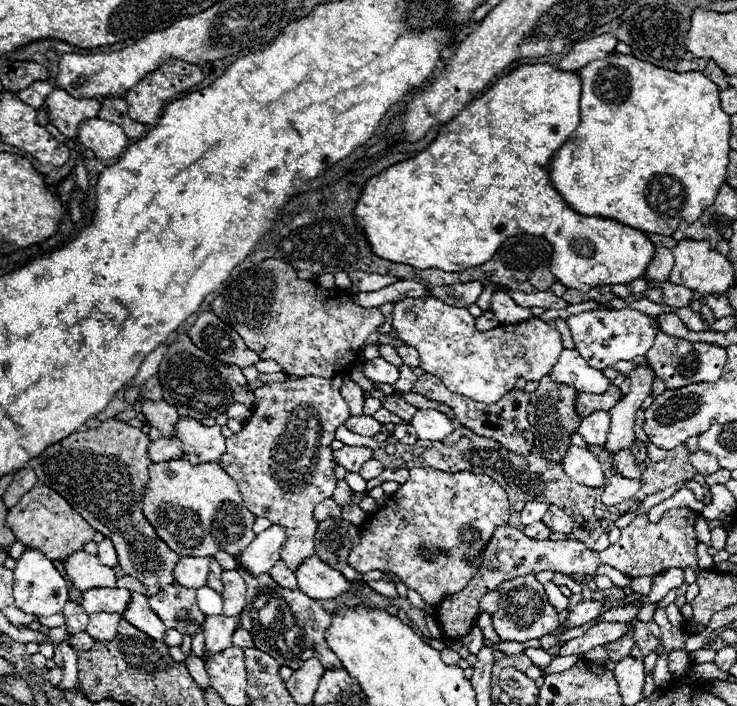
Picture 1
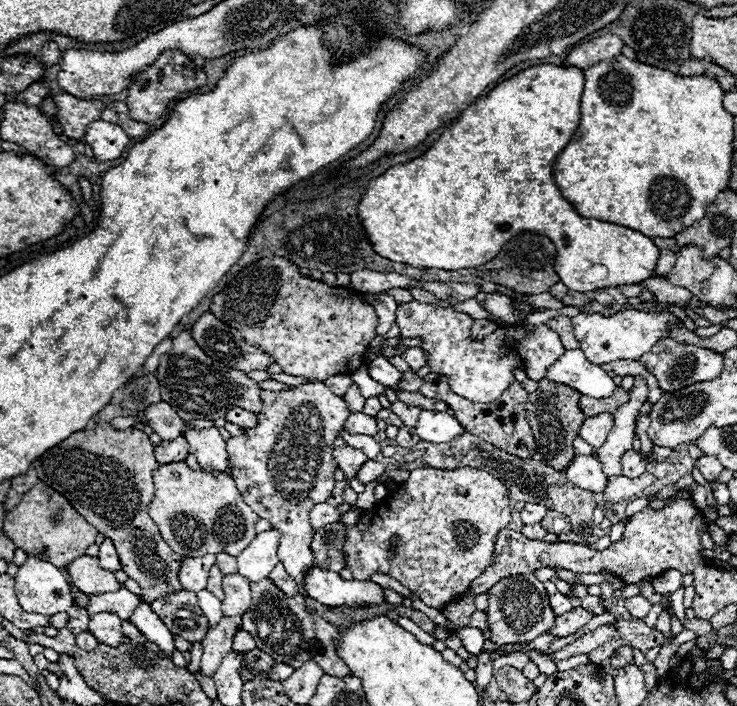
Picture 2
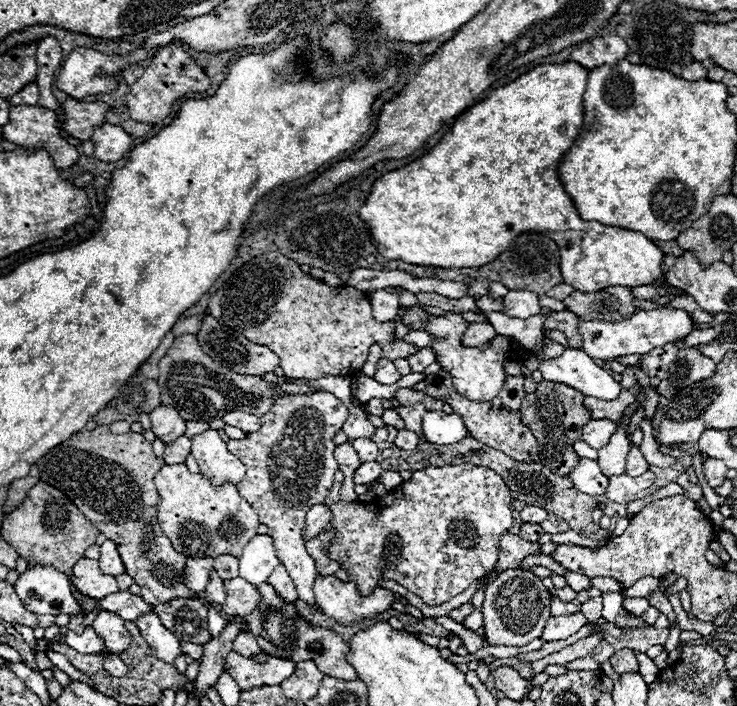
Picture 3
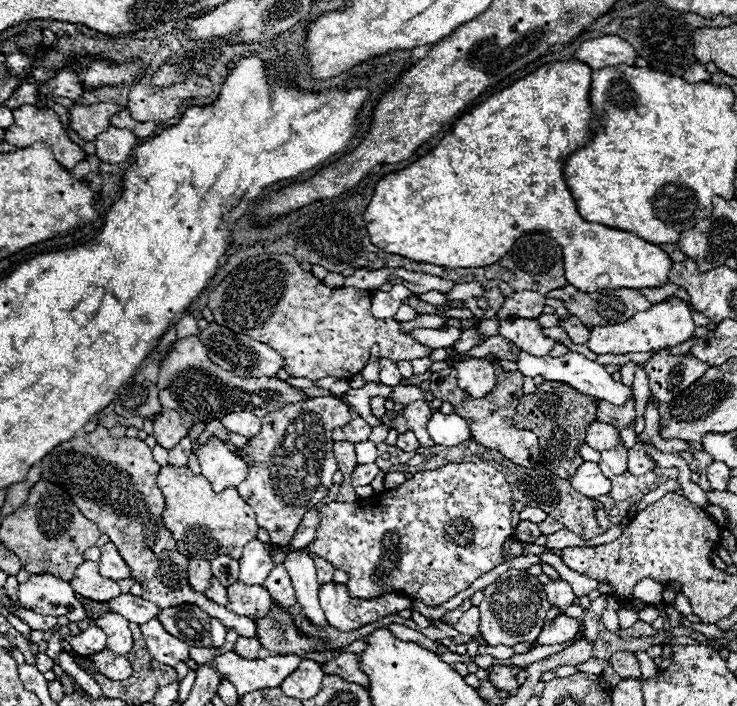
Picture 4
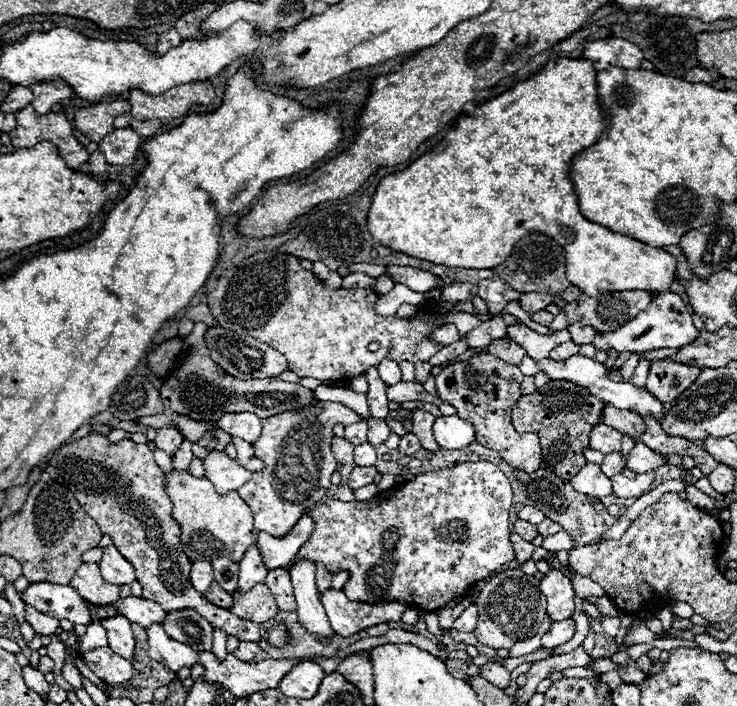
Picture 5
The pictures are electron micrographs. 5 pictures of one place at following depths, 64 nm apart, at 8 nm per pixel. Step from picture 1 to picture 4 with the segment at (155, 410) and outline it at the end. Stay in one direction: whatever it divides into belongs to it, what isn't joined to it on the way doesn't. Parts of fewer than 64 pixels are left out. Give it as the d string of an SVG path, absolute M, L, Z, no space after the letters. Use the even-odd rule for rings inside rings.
M172 410L160 412L154 418L156 418L154 420L154 438L166 450L172 450L180 442L180 438L184 438L188 432L182 418L176 416L176 412L172 412Z

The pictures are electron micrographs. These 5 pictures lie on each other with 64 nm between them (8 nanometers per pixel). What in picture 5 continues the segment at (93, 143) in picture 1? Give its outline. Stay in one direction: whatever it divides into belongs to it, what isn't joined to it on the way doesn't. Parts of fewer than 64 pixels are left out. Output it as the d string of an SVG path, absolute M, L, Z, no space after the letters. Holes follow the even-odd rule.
M116 128L114 132L110 132L102 142L100 142L100 150L104 152L104 158L108 164L114 166L132 166L138 156L140 156L140 148L142 148L142 136L134 130L128 128Z

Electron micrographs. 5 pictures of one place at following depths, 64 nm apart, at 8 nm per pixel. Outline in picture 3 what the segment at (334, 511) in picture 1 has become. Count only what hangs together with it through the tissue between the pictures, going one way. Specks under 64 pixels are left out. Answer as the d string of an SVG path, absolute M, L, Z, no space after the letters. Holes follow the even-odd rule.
M316 504L316 508L312 508L306 514L306 528L304 528L304 540L312 540L314 536L318 536L326 524L330 522L330 510L324 504Z

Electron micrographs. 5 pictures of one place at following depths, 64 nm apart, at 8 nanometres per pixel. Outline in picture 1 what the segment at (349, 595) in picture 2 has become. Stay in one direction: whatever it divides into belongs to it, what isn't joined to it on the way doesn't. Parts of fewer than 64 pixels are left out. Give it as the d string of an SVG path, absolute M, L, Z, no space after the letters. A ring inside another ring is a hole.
M316 556L308 558L306 564L296 570L296 578L298 590L314 600L334 600L344 592L356 592L358 586L366 586L364 582L352 586L338 570L328 568L328 564L320 562Z

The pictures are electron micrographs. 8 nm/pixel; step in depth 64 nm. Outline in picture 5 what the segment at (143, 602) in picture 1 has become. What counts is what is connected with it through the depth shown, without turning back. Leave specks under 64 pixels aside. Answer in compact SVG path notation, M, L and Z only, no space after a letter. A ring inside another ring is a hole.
M152 624L152 628L148 628L148 646L150 658L164 664L168 670L178 672L180 668L192 668L194 664L200 664L198 654L186 644L172 640L162 626Z

